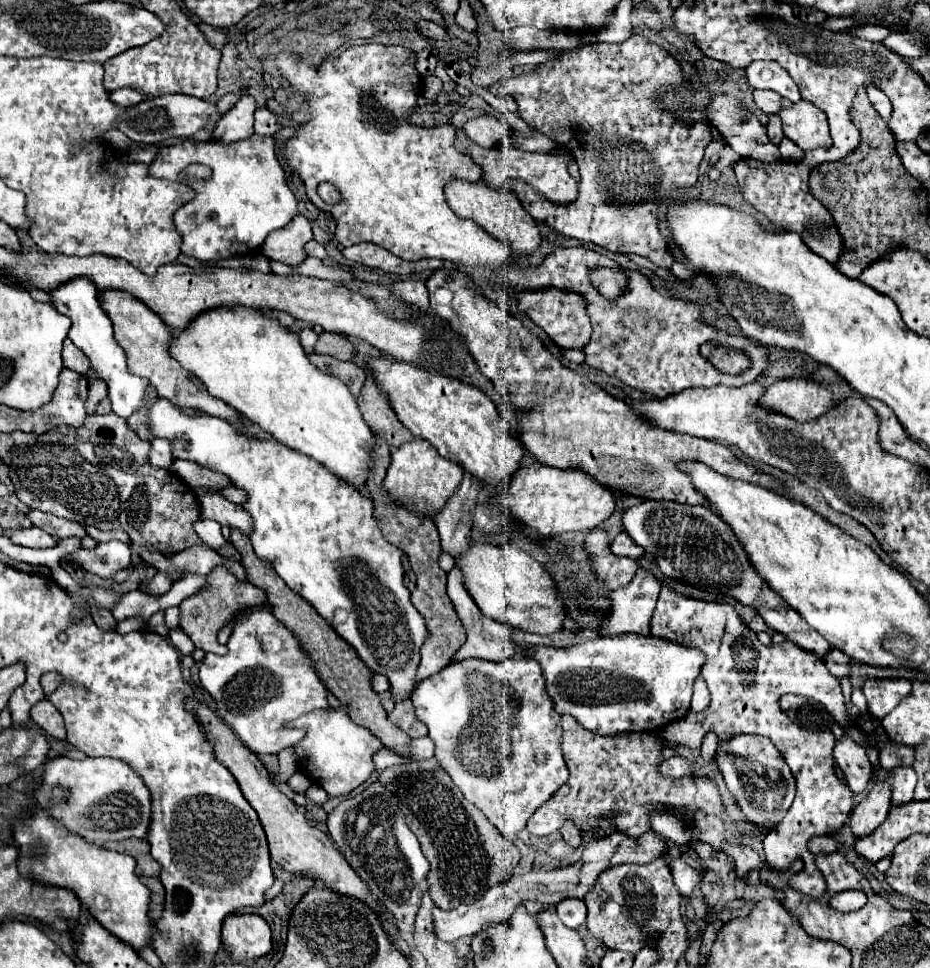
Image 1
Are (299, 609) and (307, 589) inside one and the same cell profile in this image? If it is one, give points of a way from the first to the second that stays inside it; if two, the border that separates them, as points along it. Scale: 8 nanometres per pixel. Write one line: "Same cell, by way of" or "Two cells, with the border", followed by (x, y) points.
Two cells, with the border (274, 568), (274, 571), (284, 580), (284, 583), (292, 591), (296, 591), (302, 599), (311, 603), (318, 612), (318, 615), (321, 615), (334, 629)

